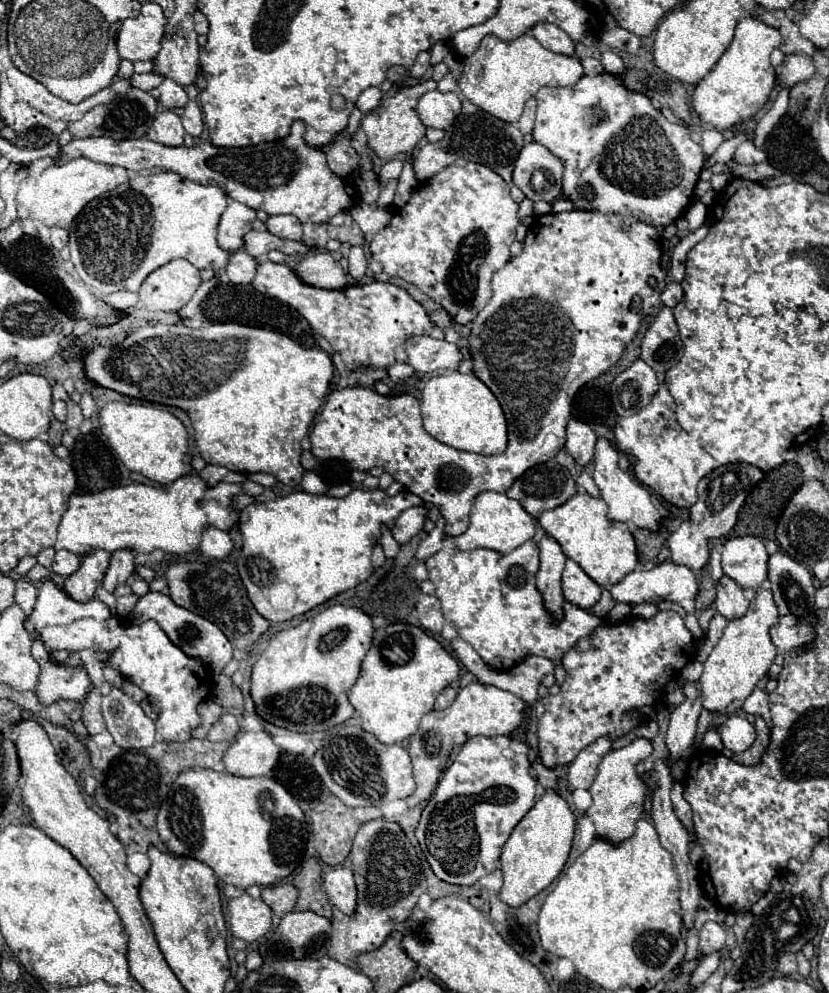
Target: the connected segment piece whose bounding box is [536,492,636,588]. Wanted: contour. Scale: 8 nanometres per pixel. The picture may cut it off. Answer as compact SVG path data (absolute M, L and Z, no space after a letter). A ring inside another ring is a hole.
M580 492L562 502L562 506L544 510L536 516L538 526L546 532L548 538L554 538L560 544L564 556L578 562L584 574L588 574L602 588L616 584L636 566L634 538L628 524L608 522L606 510L608 506L602 498L592 498L586 492Z

